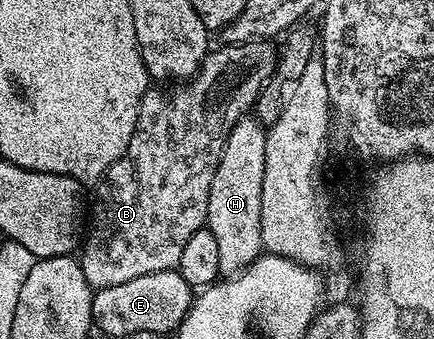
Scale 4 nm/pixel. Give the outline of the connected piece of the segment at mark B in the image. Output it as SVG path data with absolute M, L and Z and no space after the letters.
M269 39L238 45L222 44L222 49L214 48L205 54L197 74L178 84L174 93L164 93L161 87L150 87L145 92L139 103L131 143L127 143L127 151L123 151L119 160L105 172L96 186L97 198L91 201L91 220L79 249L83 279L87 279L90 289L119 287L119 283L139 279L139 275L177 269L183 247L187 247L191 235L206 228L211 179L215 179L215 167L219 167L223 147L235 123L256 106L261 88L277 69L279 49L273 45L276 44Z

